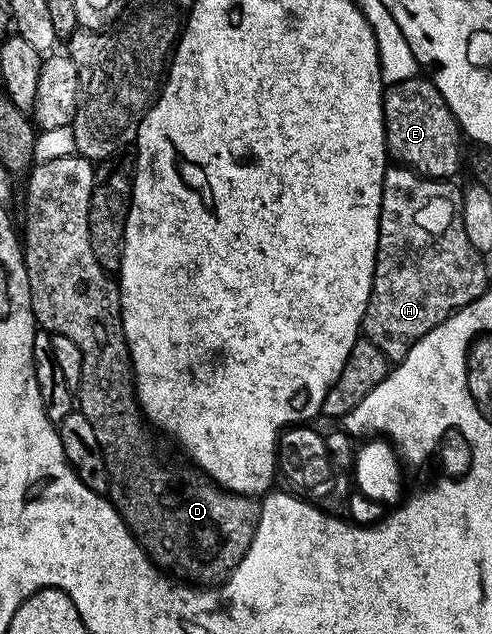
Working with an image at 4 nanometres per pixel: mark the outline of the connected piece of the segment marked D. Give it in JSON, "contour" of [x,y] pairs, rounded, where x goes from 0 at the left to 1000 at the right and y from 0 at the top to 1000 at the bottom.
{"contour":[[[150,244],[136,249],[104,251],[100,256],[69,259],[55,273],[59,287],[51,292],[51,368],[47,361],[47,397],[51,401],[51,420],[55,421],[55,440],[59,442],[59,464],[63,465],[63,484],[67,500],[85,521],[102,527],[118,525],[136,528],[152,547],[161,547],[165,562],[165,607],[152,615],[154,631],[161,634],[161,648],[193,674],[193,692],[205,707],[205,716],[213,726],[213,752],[222,759],[217,782],[222,792],[234,800],[234,806],[250,819],[250,825],[266,838],[266,844],[287,858],[321,897],[350,907],[362,918],[382,920],[394,926],[433,926],[463,910],[465,902],[486,890],[490,879],[506,868],[510,850],[522,836],[522,814],[530,809],[528,795],[516,785],[502,784],[494,778],[474,778],[465,771],[451,771],[419,752],[407,740],[390,732],[352,733],[327,716],[319,696],[309,689],[305,672],[299,669],[287,640],[274,625],[274,603],[270,599],[270,569],[262,563],[258,535],[250,522],[250,503],[246,502],[246,451],[236,442],[222,443],[224,432],[193,409],[193,396],[185,396],[185,371],[181,369],[181,322],[189,306],[189,287],[193,284],[193,260],[183,249]]]}

